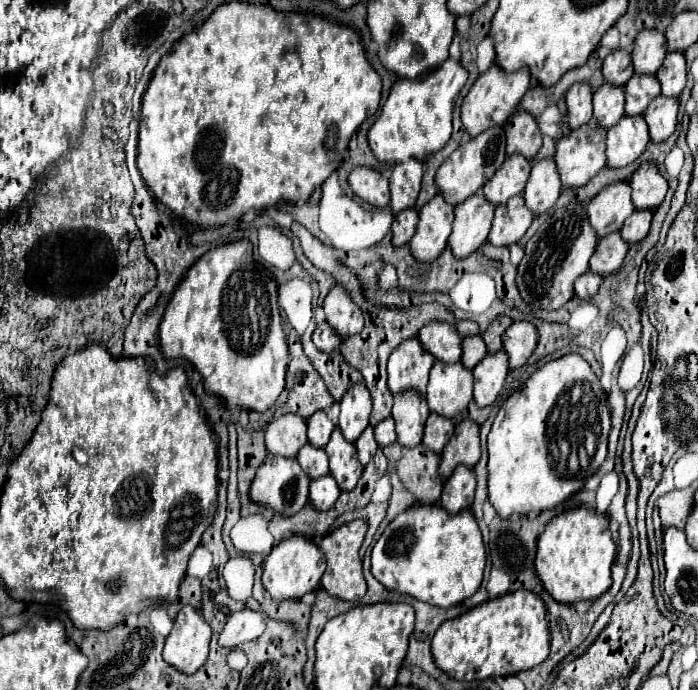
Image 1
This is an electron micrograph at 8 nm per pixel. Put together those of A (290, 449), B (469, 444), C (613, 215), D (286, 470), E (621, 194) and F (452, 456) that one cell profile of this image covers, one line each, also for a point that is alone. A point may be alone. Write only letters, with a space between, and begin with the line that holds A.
A
B F
C E
D

